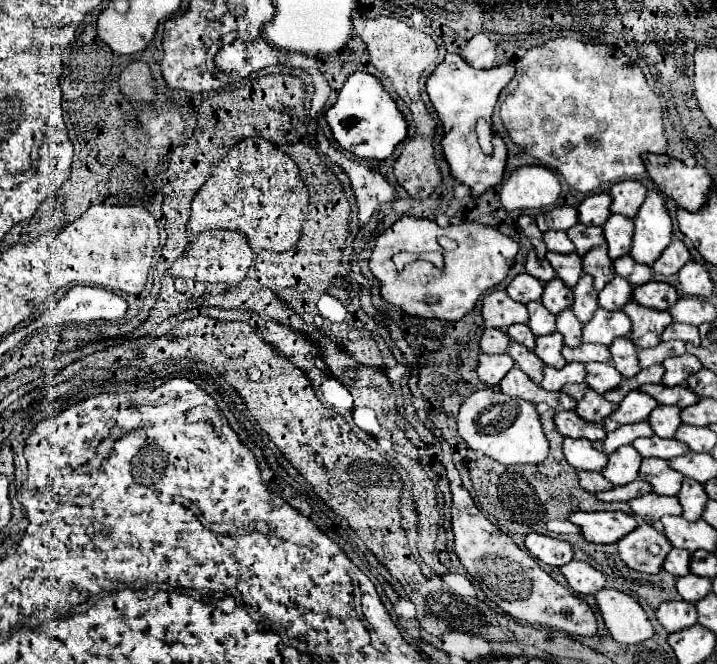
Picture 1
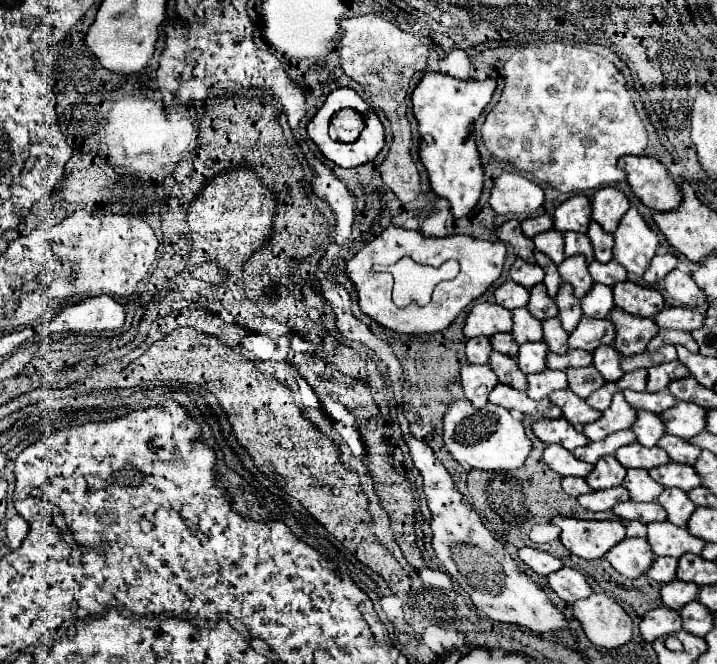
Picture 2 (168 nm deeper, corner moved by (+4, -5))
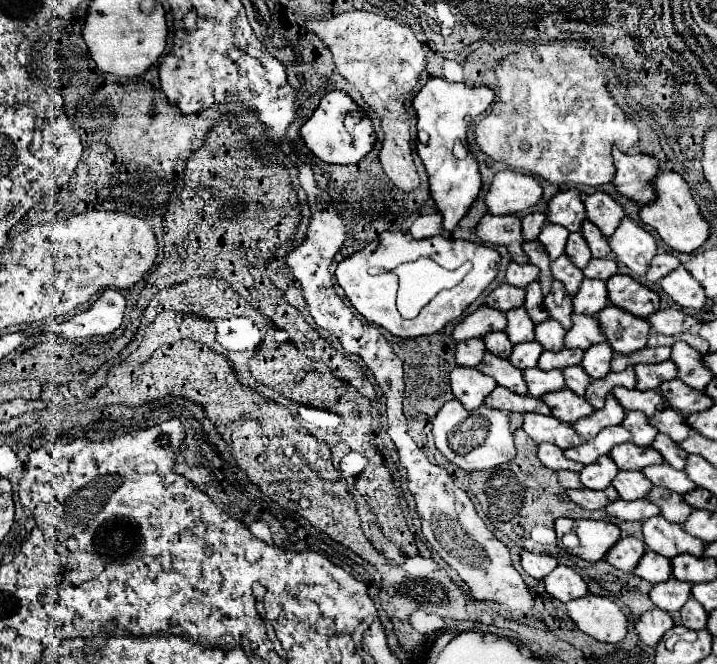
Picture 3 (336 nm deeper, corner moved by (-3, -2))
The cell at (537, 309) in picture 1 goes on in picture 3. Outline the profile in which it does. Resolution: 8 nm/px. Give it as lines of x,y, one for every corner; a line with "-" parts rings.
524,307
506,311
506,321
508,321
506,335
508,335
508,339
510,339
514,345
534,339
534,323
532,323
532,319
528,319

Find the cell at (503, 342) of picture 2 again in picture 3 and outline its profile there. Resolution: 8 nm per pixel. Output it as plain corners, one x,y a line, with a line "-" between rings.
488,333
482,337
486,349
498,357
506,357
512,353
512,343
508,343
508,337
504,333

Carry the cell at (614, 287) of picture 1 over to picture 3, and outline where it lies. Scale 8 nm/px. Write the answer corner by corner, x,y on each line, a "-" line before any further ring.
584,279
572,301
574,301
572,303
574,313
596,315
598,311
602,311
602,307
608,305
606,283
598,281
598,279

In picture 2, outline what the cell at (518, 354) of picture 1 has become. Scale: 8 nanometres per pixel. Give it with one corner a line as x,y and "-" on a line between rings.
493,352
489,364
497,372
499,382
509,384
511,388
521,390
521,392
525,392
529,388
527,386
527,376
521,372
521,368
517,368
517,360
515,358
511,358
507,354
501,354
501,352

